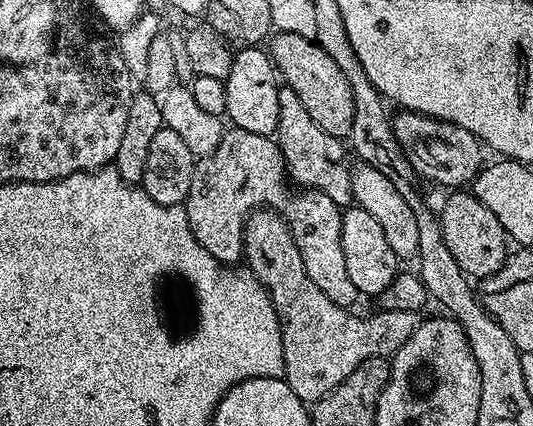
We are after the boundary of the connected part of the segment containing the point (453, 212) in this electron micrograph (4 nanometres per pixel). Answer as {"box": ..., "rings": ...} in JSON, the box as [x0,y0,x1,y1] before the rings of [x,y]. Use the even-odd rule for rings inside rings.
{"box":[438,190,509,278],"rings":[[[455,190],[438,209],[439,225],[443,231],[445,246],[449,246],[449,254],[457,258],[457,266],[469,278],[491,276],[507,261],[509,255],[509,237],[507,231],[497,222],[493,210],[485,206],[475,195],[467,190]]]}

